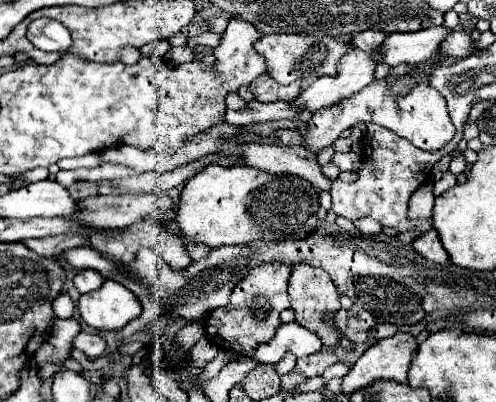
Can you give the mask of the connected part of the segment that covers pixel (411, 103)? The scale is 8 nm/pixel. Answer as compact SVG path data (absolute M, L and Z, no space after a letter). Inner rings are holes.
M438 50L434 54L434 58L430 58L430 62L416 64L408 74L394 78L394 80L376 80L370 86L366 86L364 90L360 90L358 94L354 94L352 98L338 102L338 106L328 106L328 108L314 112L312 120L308 122L308 130L304 132L304 144L310 148L312 154L318 154L322 148L332 146L336 142L336 138L344 130L350 130L354 124L374 122L374 124L380 124L380 126L400 134L402 138L410 140L414 146L418 146L422 150L438 150L438 148L446 146L452 140L456 130L454 130L454 124L450 122L444 98L428 82L432 68L444 58L446 56ZM396 80L414 82L414 86L410 88L410 94L396 94L396 96L390 94L390 86L394 86Z

